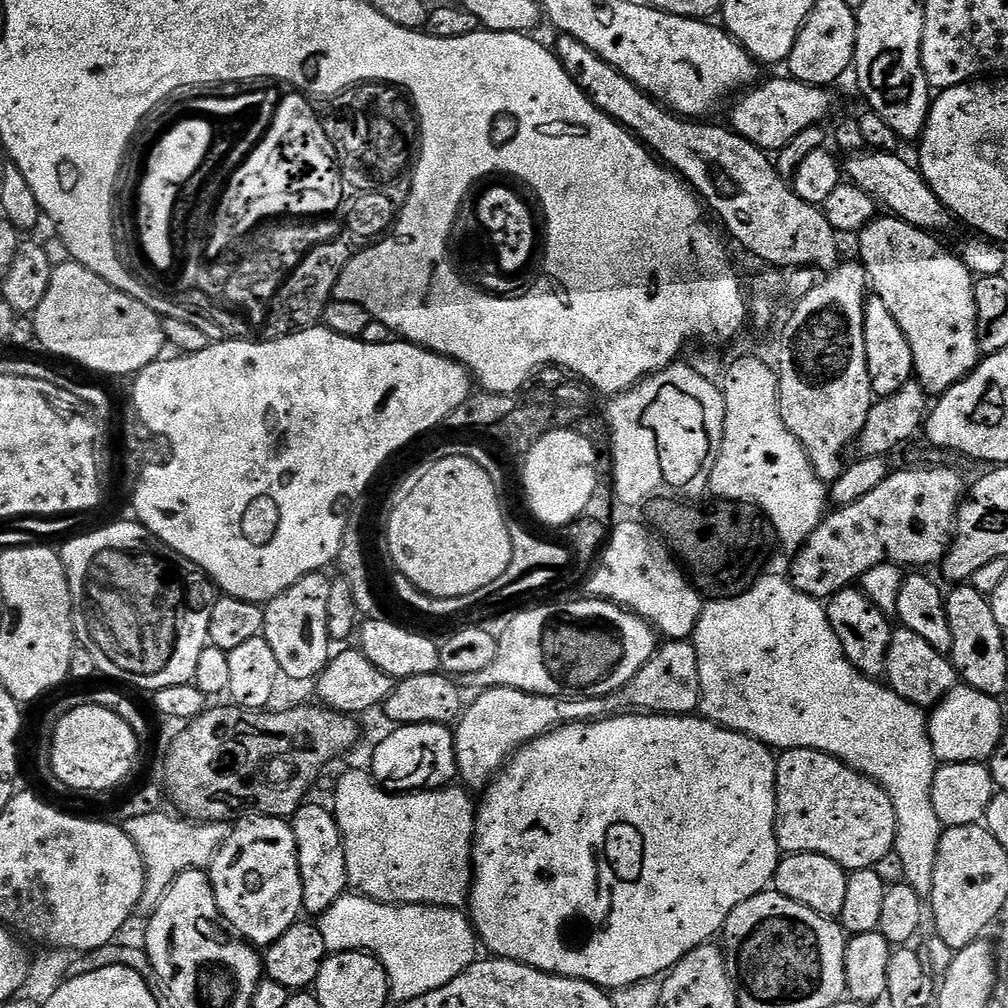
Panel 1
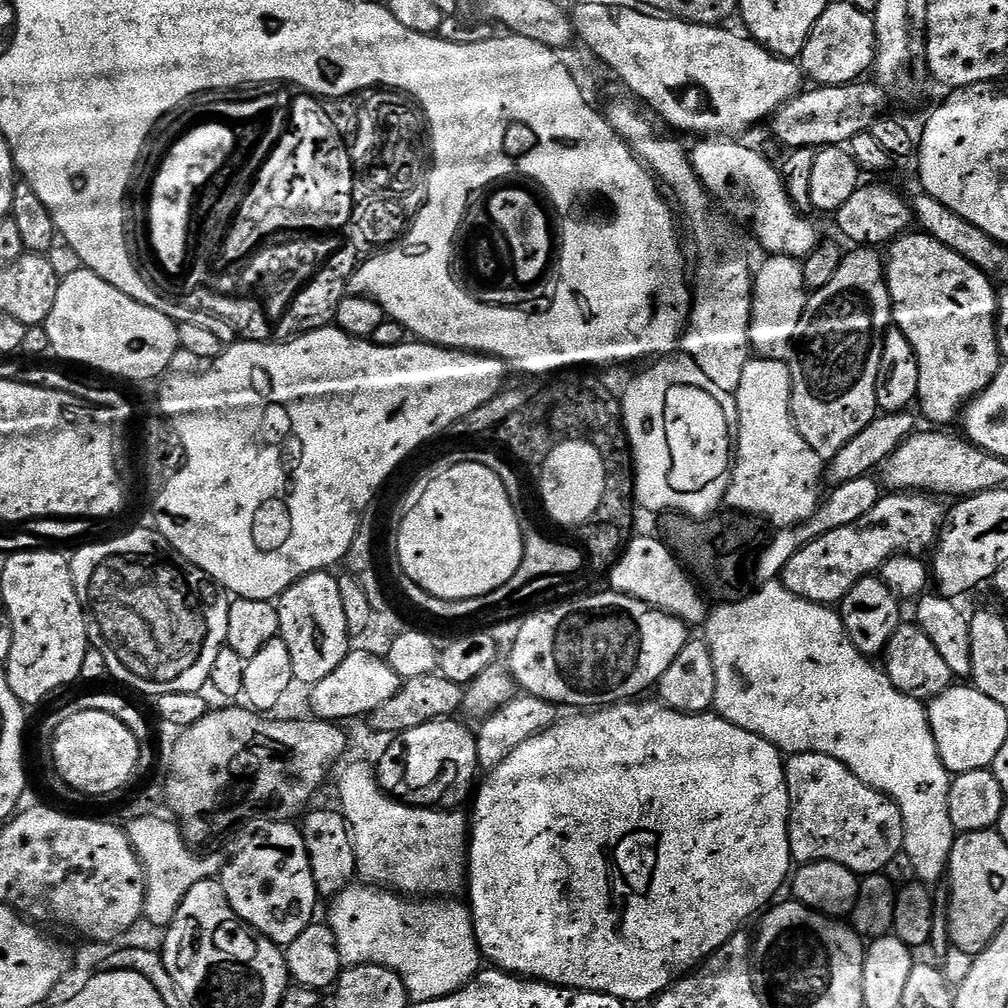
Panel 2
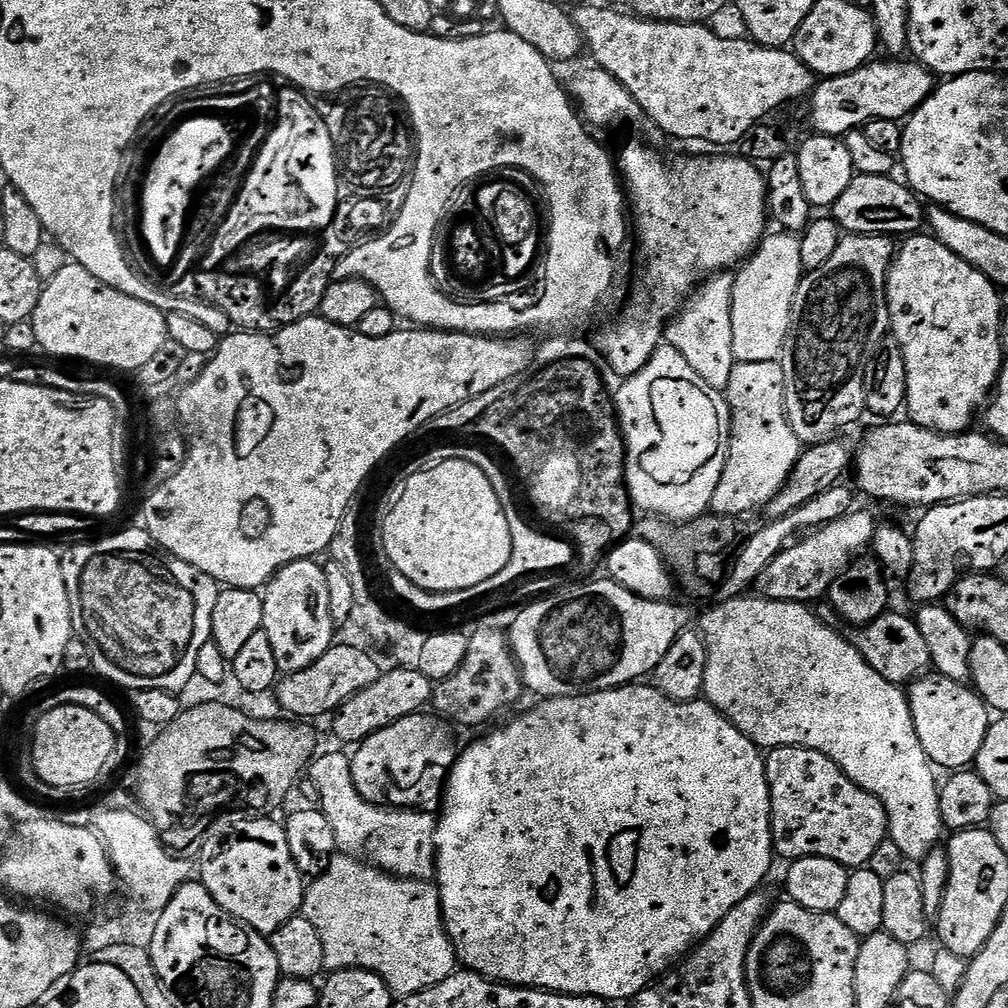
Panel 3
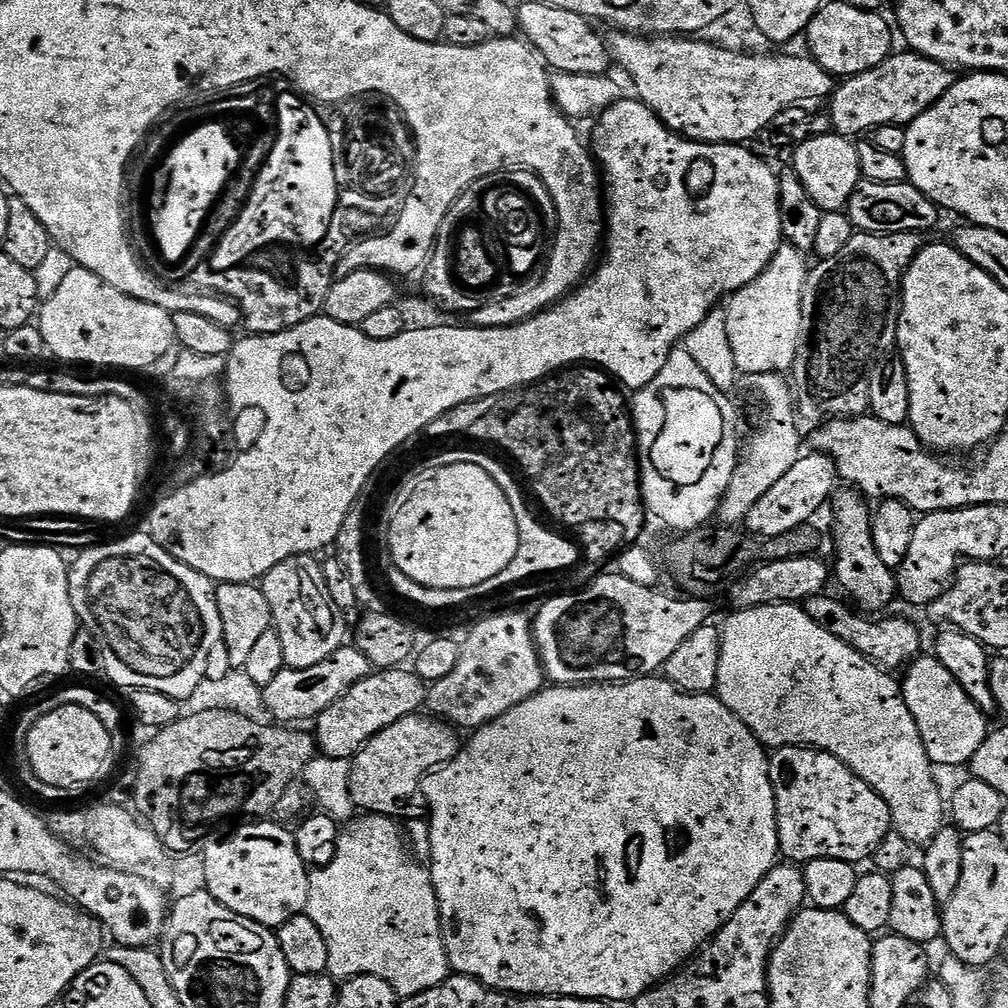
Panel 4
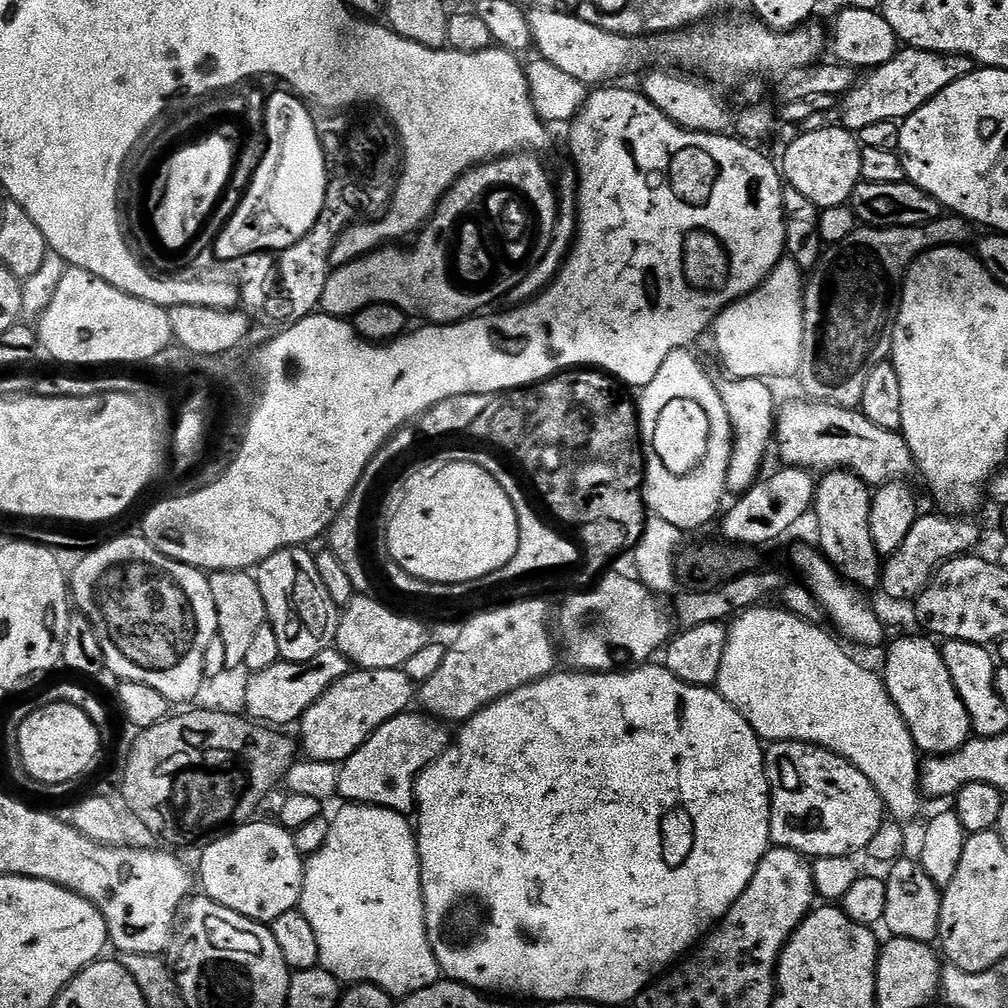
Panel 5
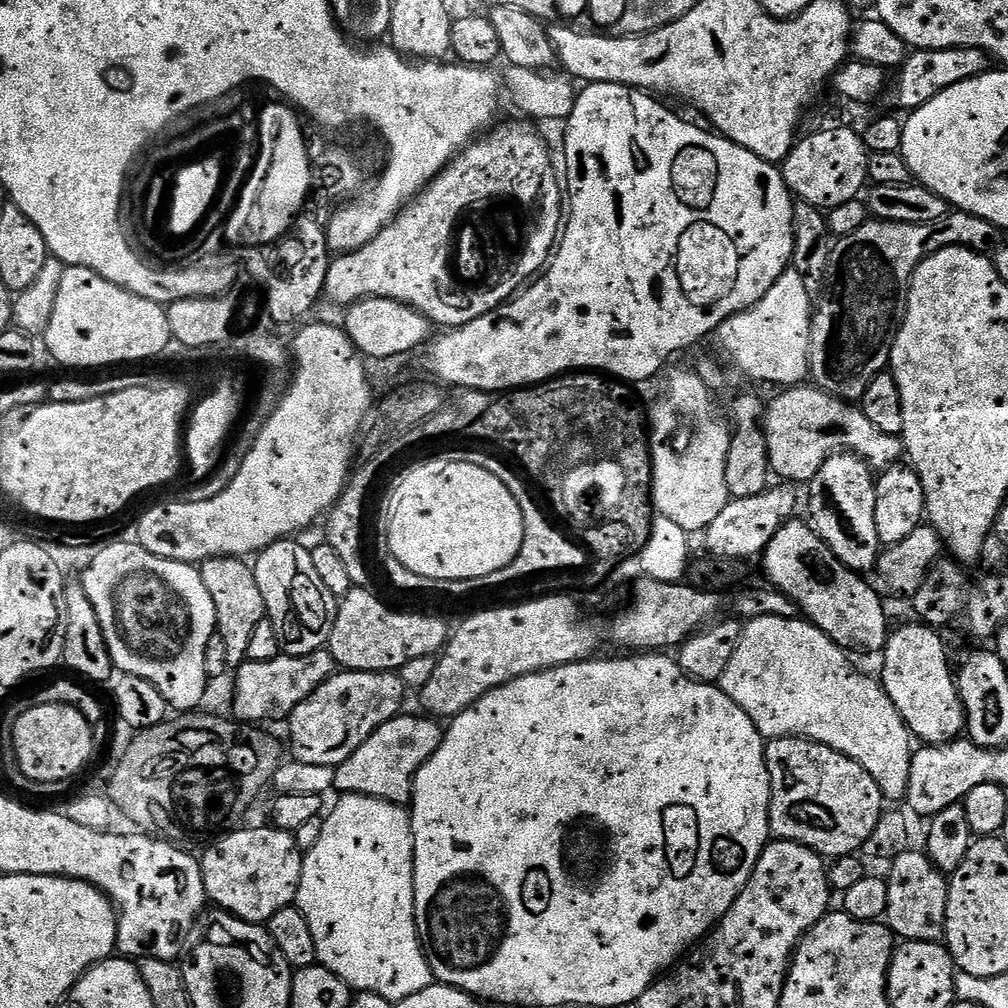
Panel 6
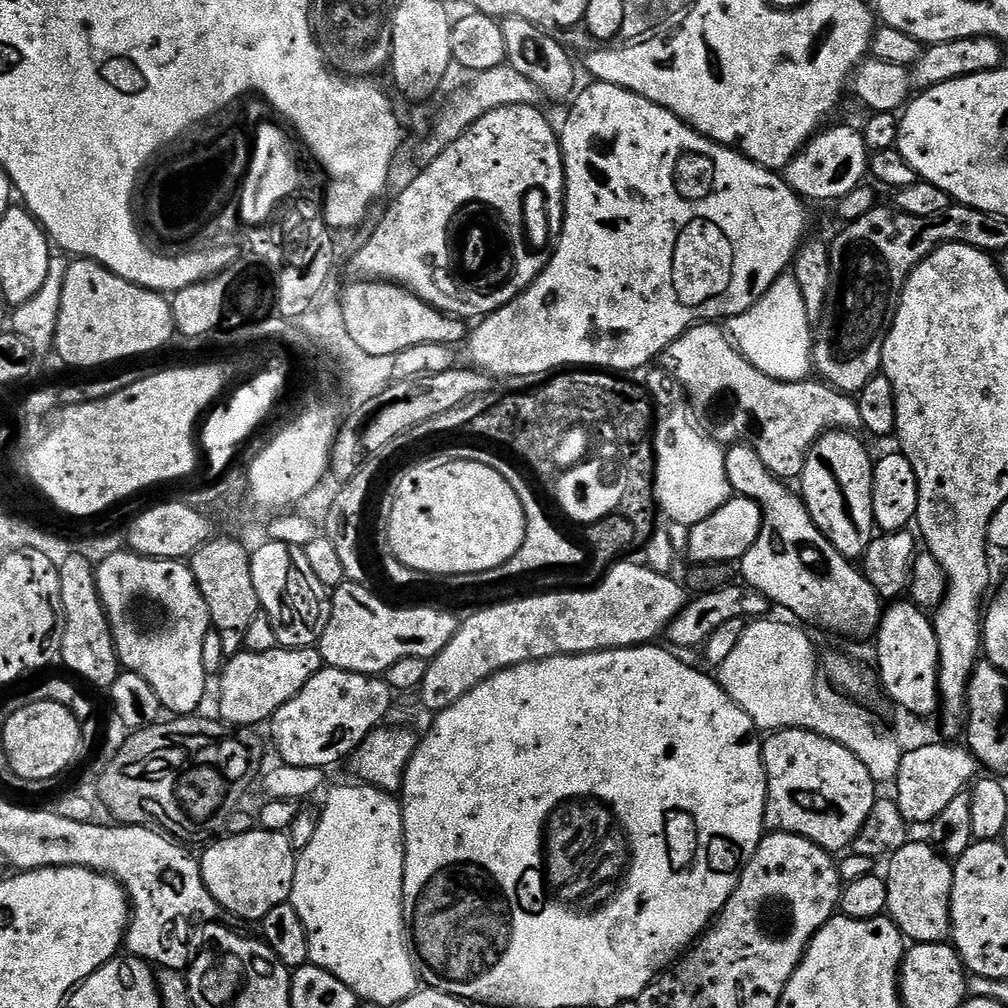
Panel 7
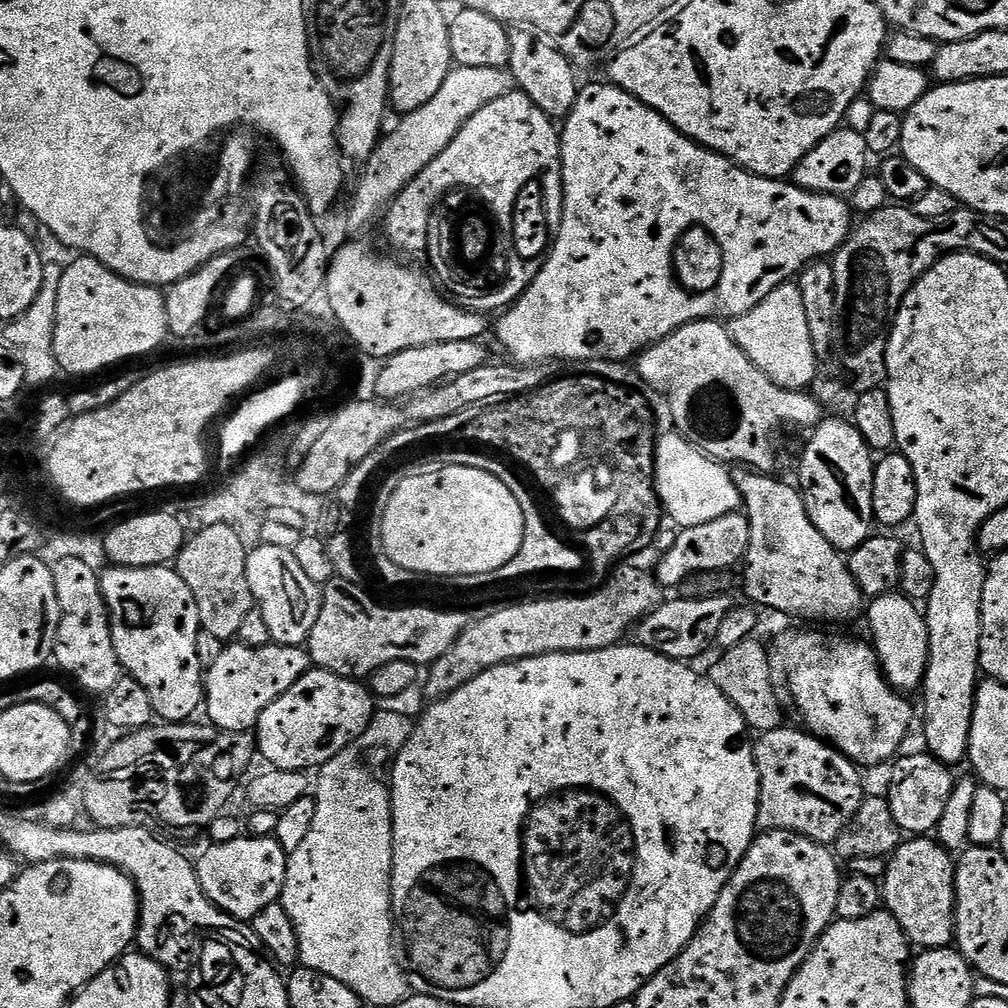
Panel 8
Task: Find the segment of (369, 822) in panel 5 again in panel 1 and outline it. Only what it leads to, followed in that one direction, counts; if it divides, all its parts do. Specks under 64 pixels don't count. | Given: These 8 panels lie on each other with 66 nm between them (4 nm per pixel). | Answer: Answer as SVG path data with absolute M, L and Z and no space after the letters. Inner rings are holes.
M345 894L334 901L330 910L322 913L318 927L329 953L370 952L377 956L388 972L391 995L404 1002L449 987L477 959L478 937L474 925L463 911L454 908L433 908L430 904L381 904L368 896Z

